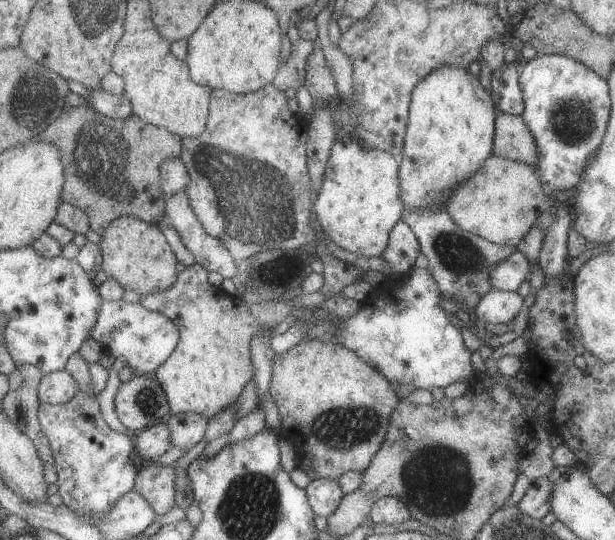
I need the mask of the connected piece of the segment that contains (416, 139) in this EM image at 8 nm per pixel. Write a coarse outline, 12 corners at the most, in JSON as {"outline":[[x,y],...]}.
{"outline":[[467,68],[414,90],[410,210],[442,210],[494,155],[495,100]]}

